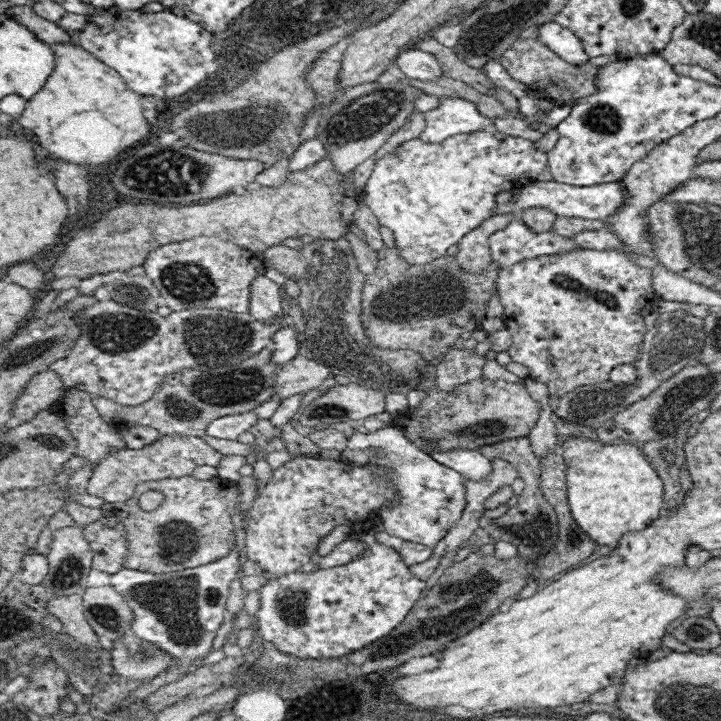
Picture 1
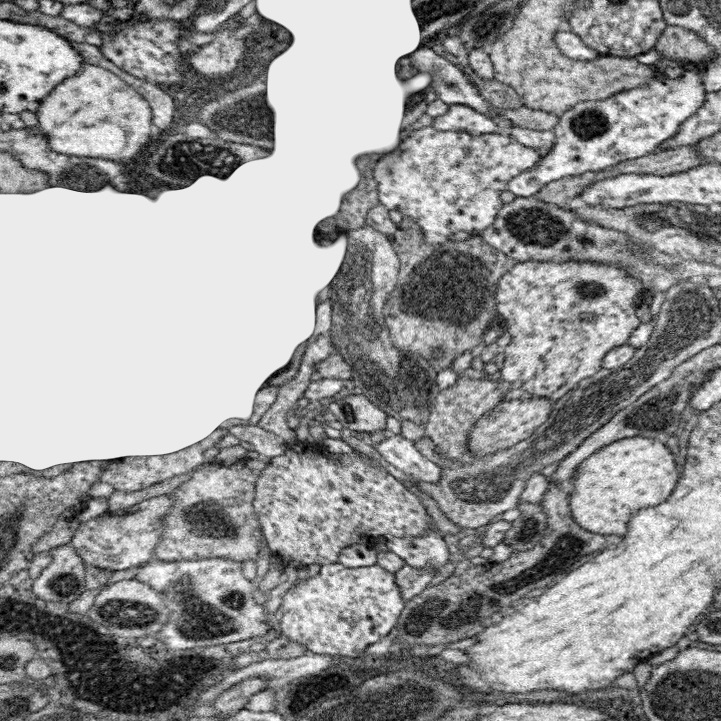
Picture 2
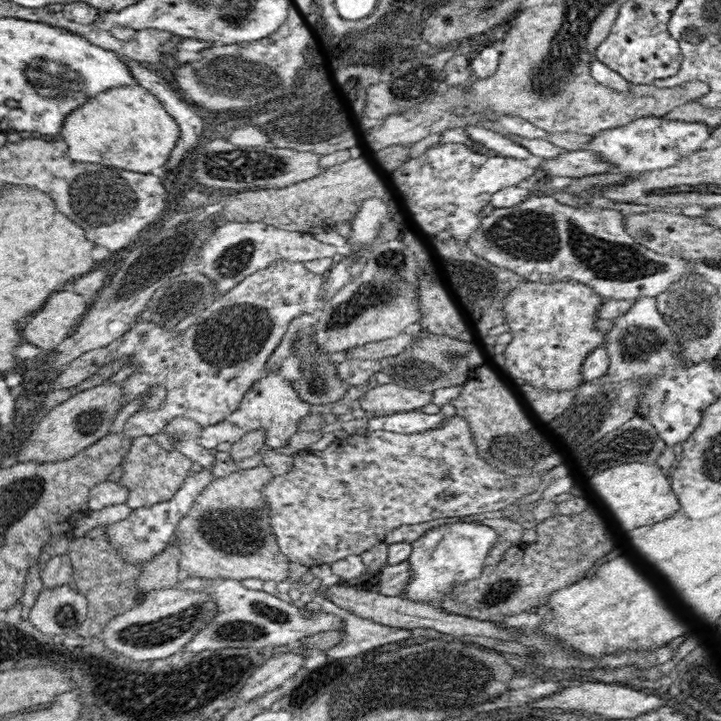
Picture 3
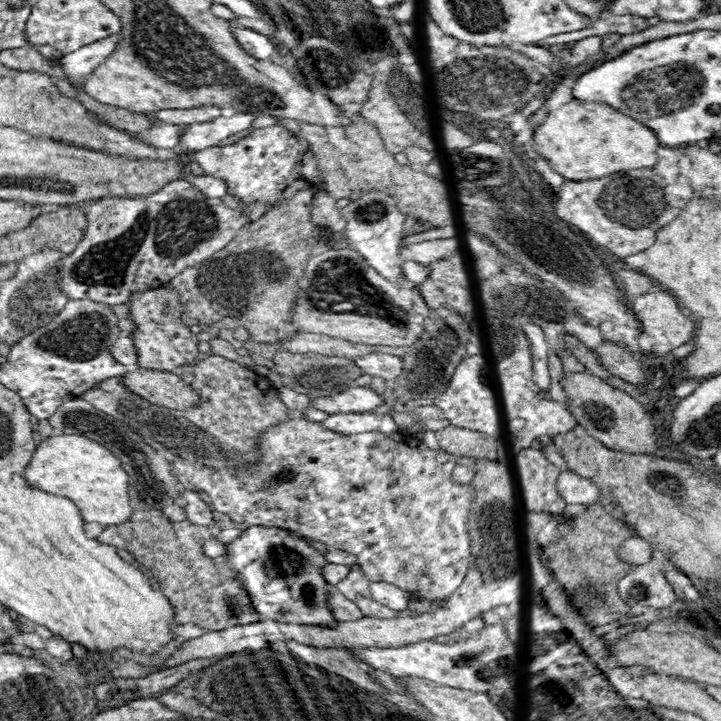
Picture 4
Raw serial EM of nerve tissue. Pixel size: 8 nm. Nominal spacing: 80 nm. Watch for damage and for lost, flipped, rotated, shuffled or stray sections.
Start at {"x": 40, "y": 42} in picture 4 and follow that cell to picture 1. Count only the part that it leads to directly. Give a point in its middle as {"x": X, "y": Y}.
{"x": 632, "y": 14}

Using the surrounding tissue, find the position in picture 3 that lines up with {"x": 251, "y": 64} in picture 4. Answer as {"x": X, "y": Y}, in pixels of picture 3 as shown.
{"x": 490, "y": 81}

